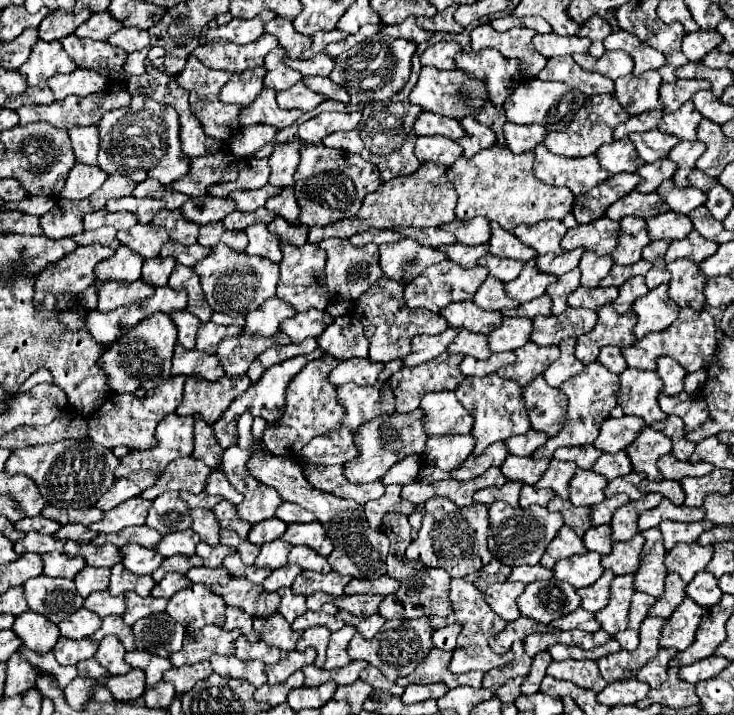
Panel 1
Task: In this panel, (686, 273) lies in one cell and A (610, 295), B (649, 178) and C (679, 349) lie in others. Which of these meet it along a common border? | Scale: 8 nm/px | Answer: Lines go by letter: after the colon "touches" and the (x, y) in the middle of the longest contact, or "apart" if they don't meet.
A: apart
B: apart
C: touches (692, 308)

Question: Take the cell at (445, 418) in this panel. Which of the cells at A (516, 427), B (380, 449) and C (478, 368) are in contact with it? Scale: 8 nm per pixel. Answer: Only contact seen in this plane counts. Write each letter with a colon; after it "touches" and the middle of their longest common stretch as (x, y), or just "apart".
A: touches (465, 409)
B: touches (421, 424)
C: apart

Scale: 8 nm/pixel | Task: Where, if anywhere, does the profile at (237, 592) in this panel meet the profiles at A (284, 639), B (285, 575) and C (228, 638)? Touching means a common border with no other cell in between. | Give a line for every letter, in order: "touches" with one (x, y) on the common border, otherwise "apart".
A: touches (265, 617)
B: touches (267, 590)
C: apart

